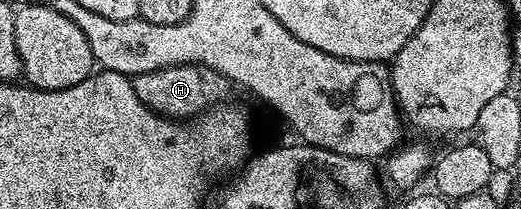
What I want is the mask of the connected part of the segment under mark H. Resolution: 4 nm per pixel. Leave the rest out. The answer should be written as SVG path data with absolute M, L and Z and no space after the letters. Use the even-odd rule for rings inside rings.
M174 65L157 71L145 71L130 78L130 82L141 103L148 105L155 113L172 119L198 118L208 109L226 102L227 92L233 89L226 77L204 65Z

